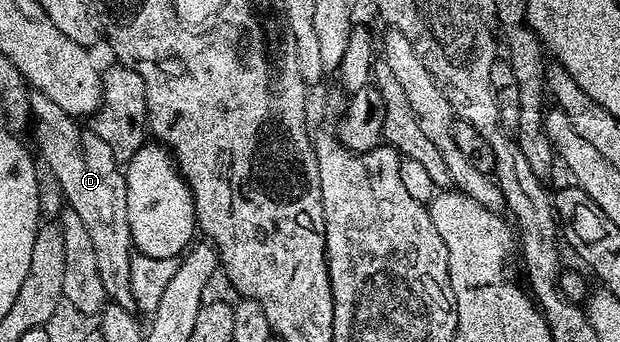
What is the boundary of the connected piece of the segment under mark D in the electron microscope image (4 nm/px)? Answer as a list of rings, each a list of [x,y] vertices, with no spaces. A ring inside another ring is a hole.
[[[33,90],[30,94],[30,109],[32,110],[32,118],[31,118],[31,127],[30,131],[33,131],[36,134],[36,147],[35,150],[38,152],[40,150],[39,158],[42,160],[44,158],[44,163],[46,166],[52,170],[52,175],[54,178],[60,182],[60,191],[62,194],[68,198],[67,206],[74,213],[78,213],[78,217],[82,217],[82,222],[86,225],[86,230],[90,232],[90,242],[94,244],[94,253],[98,260],[98,272],[99,276],[102,277],[102,284],[105,285],[105,293],[107,298],[111,300],[113,303],[120,304],[121,307],[128,309],[133,306],[132,300],[132,290],[130,289],[130,265],[132,264],[132,256],[134,254],[134,248],[132,246],[132,234],[130,233],[130,217],[126,213],[126,181],[124,180],[124,172],[123,170],[118,169],[116,171],[116,167],[111,163],[111,159],[114,158],[114,152],[110,144],[106,141],[102,141],[102,137],[98,137],[91,131],[87,126],[79,127],[77,120],[73,118],[73,116],[68,115],[66,113],[66,109],[61,109],[58,105],[54,105],[54,101],[50,101],[50,97],[46,97],[41,93],[41,91]]]

